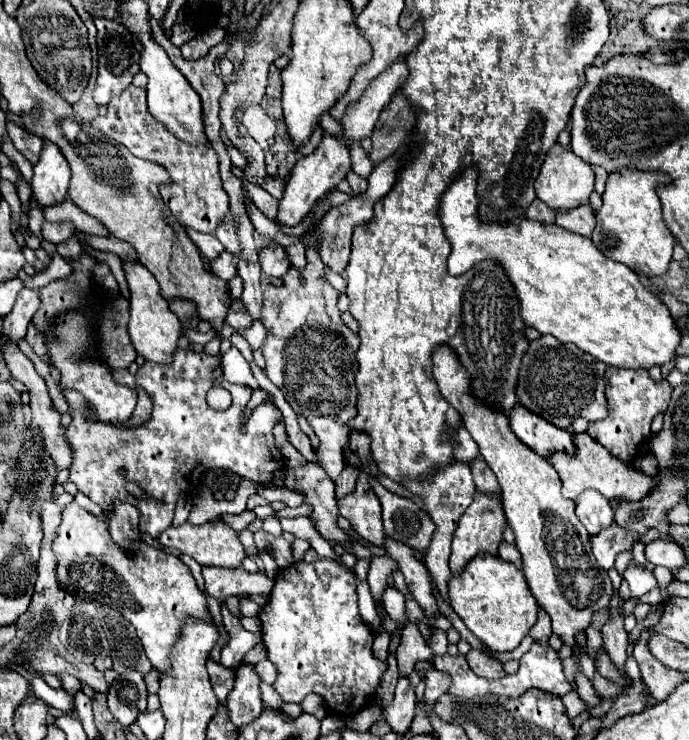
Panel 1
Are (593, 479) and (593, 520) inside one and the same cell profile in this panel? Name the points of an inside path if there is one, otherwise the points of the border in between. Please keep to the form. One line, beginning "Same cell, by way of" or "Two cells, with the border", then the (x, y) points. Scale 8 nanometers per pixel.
Two cells, with the border (575, 500), (575, 498), (578, 498), (585, 490), (597, 489), (597, 492), (602, 493), (602, 495), (605, 495), (609, 500), (613, 502)

